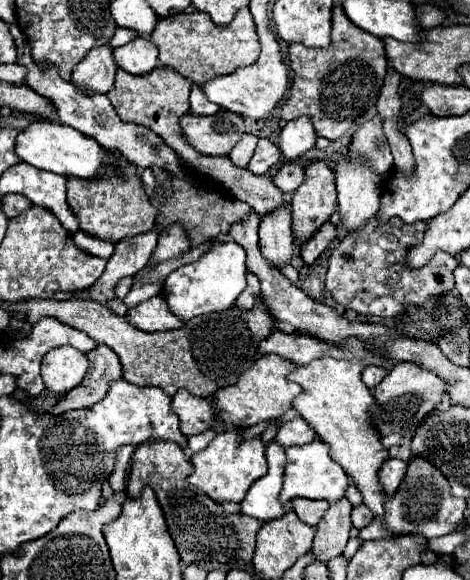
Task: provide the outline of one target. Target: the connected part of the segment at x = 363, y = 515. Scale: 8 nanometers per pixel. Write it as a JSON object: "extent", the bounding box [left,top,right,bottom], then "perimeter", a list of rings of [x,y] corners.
{"extent":[352,504,374,530],"perimeter":[[[364,504],[354,506],[354,510],[352,510],[352,526],[354,526],[354,528],[360,530],[360,528],[368,526],[368,524],[372,522],[372,518],[374,518],[374,514],[372,514],[370,508],[366,508]]]}

